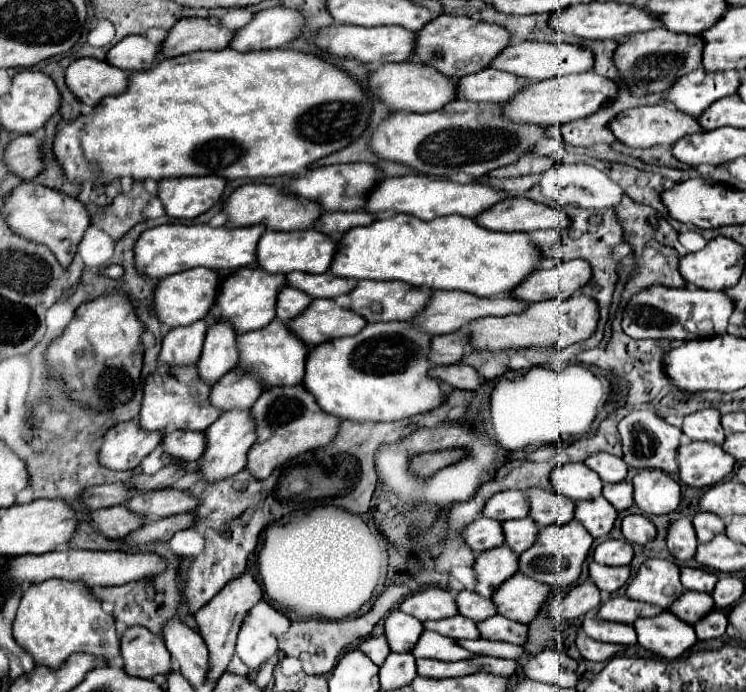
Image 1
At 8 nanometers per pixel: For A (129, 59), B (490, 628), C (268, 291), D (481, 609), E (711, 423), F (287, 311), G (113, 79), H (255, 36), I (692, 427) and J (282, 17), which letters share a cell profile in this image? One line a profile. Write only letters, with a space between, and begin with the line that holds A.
A
B
C
D
E I
F
G
H J

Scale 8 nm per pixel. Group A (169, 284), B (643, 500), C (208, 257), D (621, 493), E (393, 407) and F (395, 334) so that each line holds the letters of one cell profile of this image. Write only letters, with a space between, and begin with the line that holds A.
A
B
C
D
E F

